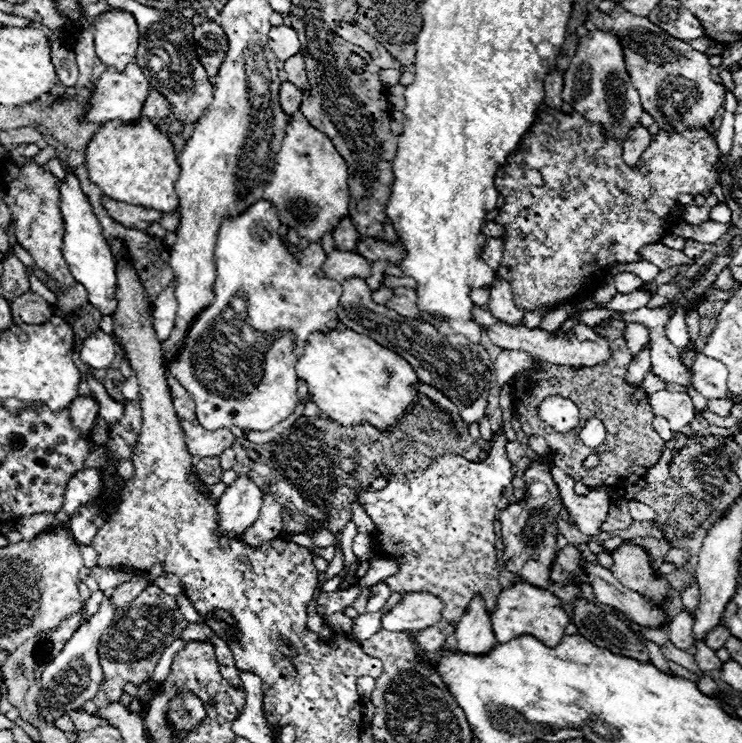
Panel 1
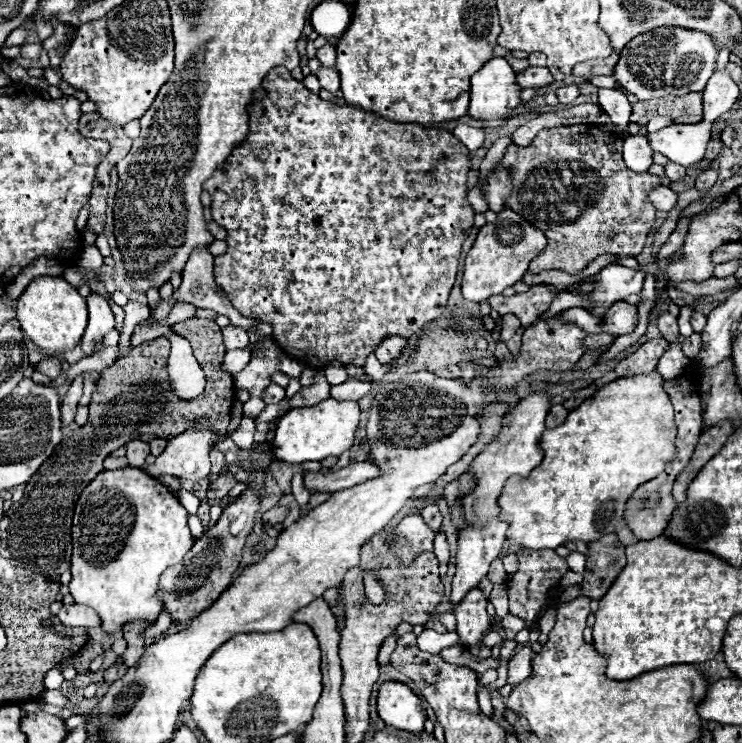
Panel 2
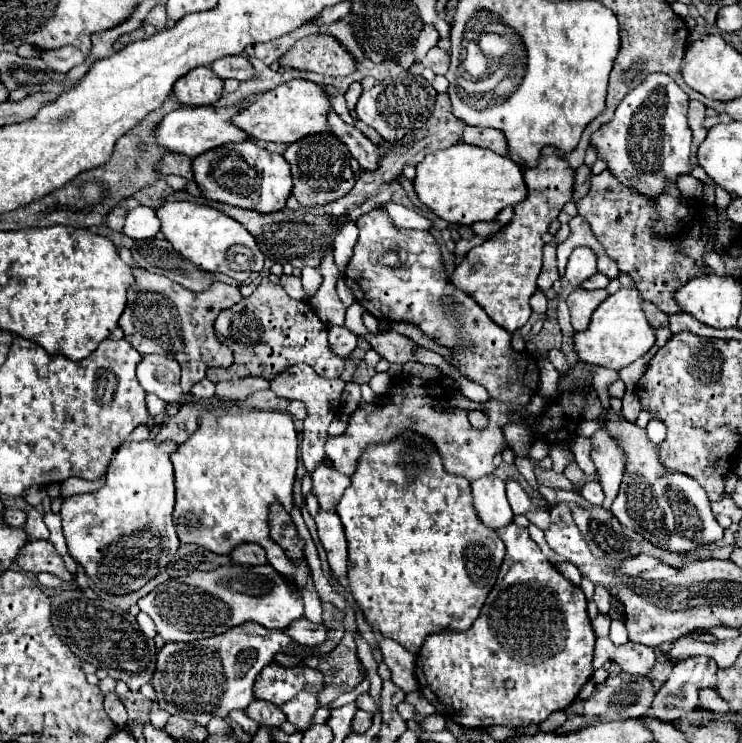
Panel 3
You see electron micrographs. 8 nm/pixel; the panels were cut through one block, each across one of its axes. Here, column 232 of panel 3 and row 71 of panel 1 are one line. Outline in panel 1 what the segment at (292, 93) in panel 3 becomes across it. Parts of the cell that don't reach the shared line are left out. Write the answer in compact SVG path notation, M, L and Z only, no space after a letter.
M110 10L98 16L94 22L94 48L102 64L114 66L124 72L130 62L134 62L138 46L138 24L132 14Z

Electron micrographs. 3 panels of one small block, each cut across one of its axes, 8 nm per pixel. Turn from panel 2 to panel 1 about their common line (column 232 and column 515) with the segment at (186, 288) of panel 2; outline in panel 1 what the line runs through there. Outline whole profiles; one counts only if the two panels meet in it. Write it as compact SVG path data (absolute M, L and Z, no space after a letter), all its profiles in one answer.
M494 278L496 284L490 292L490 302L488 302L488 308L490 308L490 314L500 320L500 322L506 322L510 326L516 326L520 324L520 320L524 318L524 310L518 310L514 306L514 300L512 300L512 290L510 290L510 284L508 282L502 282L498 278Z

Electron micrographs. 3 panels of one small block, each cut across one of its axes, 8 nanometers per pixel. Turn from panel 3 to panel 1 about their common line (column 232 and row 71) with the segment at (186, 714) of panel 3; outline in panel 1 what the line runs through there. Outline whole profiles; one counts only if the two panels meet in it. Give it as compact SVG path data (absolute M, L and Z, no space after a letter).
M616 4L610 12L590 12L584 26L588 30L604 30L618 34L626 60L626 70L634 88L640 94L642 108L650 112L650 116L660 128L688 130L712 122L724 102L724 86L718 86L710 80L712 66L706 54L692 50L682 40L670 38L648 18L628 12L622 4Z

